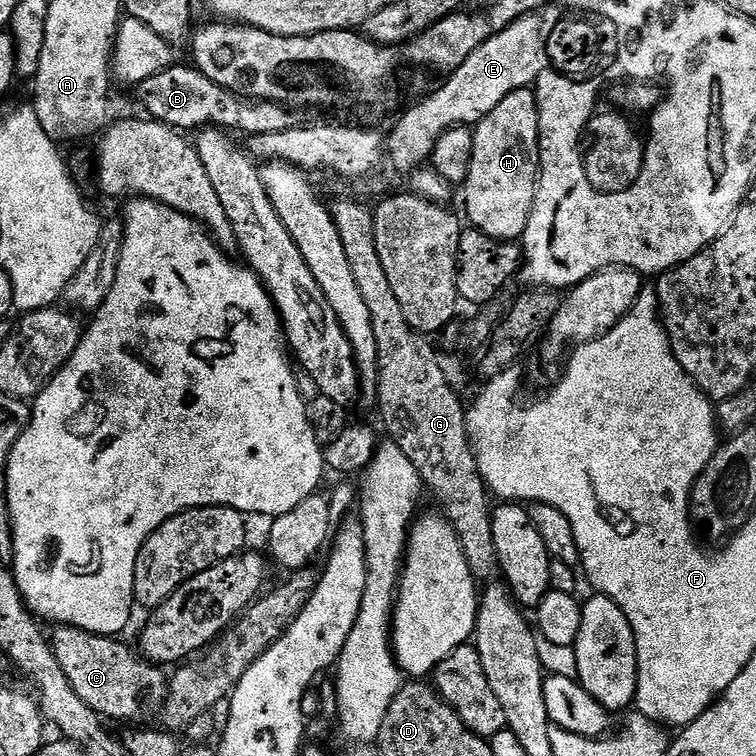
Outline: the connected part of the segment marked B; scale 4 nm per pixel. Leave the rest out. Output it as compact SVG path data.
M180 62L146 78L146 82L135 85L134 92L151 119L169 124L177 130L203 130L215 126L232 134L241 132L244 138L251 138L258 134L278 134L282 130L297 127L298 124L297 113L293 109L269 100L246 100L242 96L236 96L222 86L210 82L210 78L201 74L199 68L187 68Z

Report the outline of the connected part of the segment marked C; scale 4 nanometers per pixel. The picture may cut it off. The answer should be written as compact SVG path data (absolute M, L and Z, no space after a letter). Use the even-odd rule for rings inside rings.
M59 625L53 632L50 643L70 686L101 718L140 720L143 716L156 716L163 709L169 687L169 677L164 676L163 667L145 660L134 650L133 653L120 643L122 641L113 637L94 635L68 625Z

